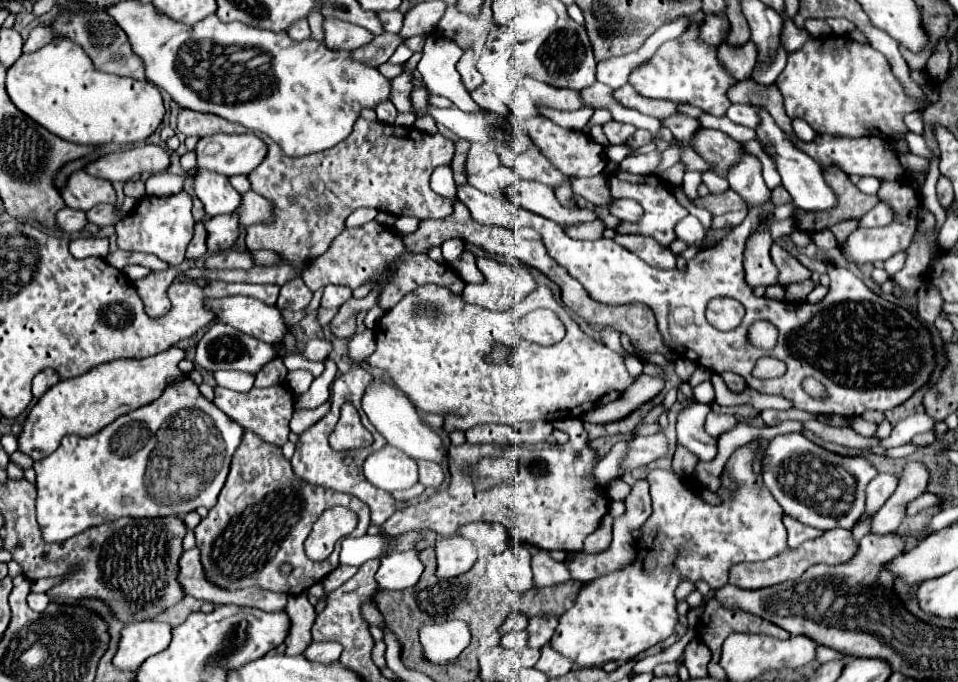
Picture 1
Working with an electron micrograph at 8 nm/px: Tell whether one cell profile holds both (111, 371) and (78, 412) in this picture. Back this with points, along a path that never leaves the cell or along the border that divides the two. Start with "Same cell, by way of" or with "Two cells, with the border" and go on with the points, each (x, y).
Same cell, by way of (91, 390)

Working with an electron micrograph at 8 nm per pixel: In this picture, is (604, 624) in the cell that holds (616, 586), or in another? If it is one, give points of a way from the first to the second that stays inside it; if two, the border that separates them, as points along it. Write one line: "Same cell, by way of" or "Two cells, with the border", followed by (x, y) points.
Same cell, by way of (615, 606)

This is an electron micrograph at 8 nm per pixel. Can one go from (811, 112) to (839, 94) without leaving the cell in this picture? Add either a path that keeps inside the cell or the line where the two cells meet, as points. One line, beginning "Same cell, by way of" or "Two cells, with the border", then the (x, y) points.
Same cell, by way of (824, 103)

